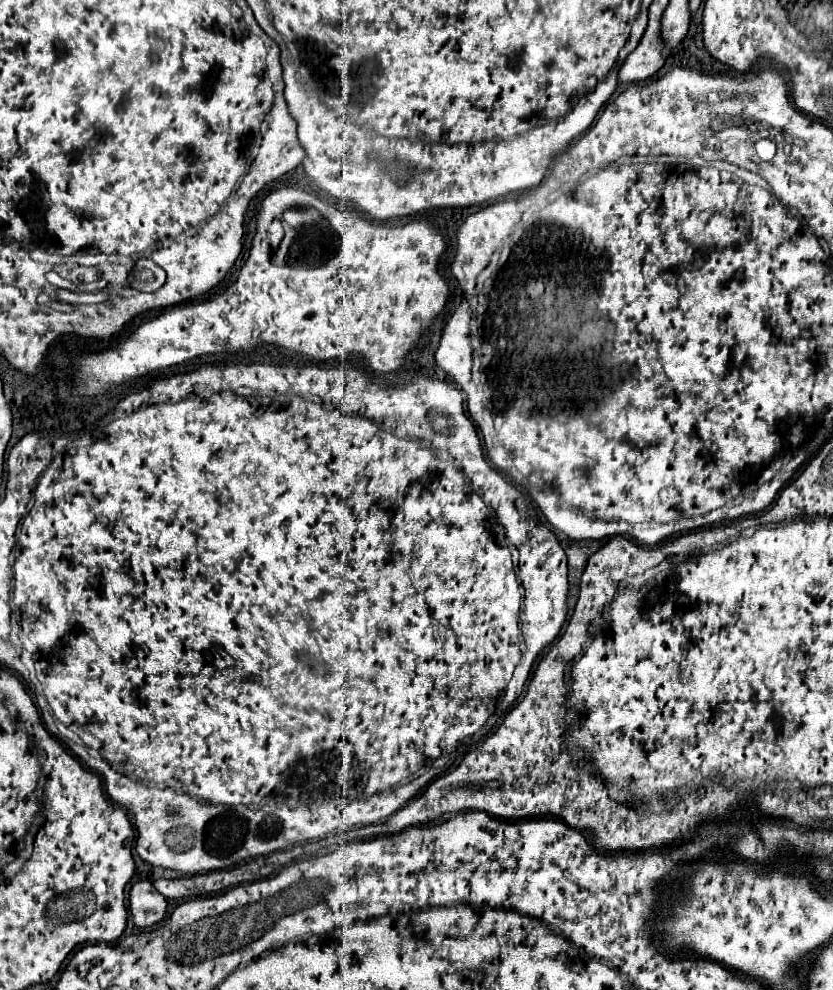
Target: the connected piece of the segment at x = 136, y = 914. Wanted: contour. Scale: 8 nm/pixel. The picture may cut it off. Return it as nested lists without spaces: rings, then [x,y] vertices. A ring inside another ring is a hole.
[[[137,881],[129,891],[129,913],[137,927],[157,925],[167,911],[165,897],[153,887],[151,881]]]

